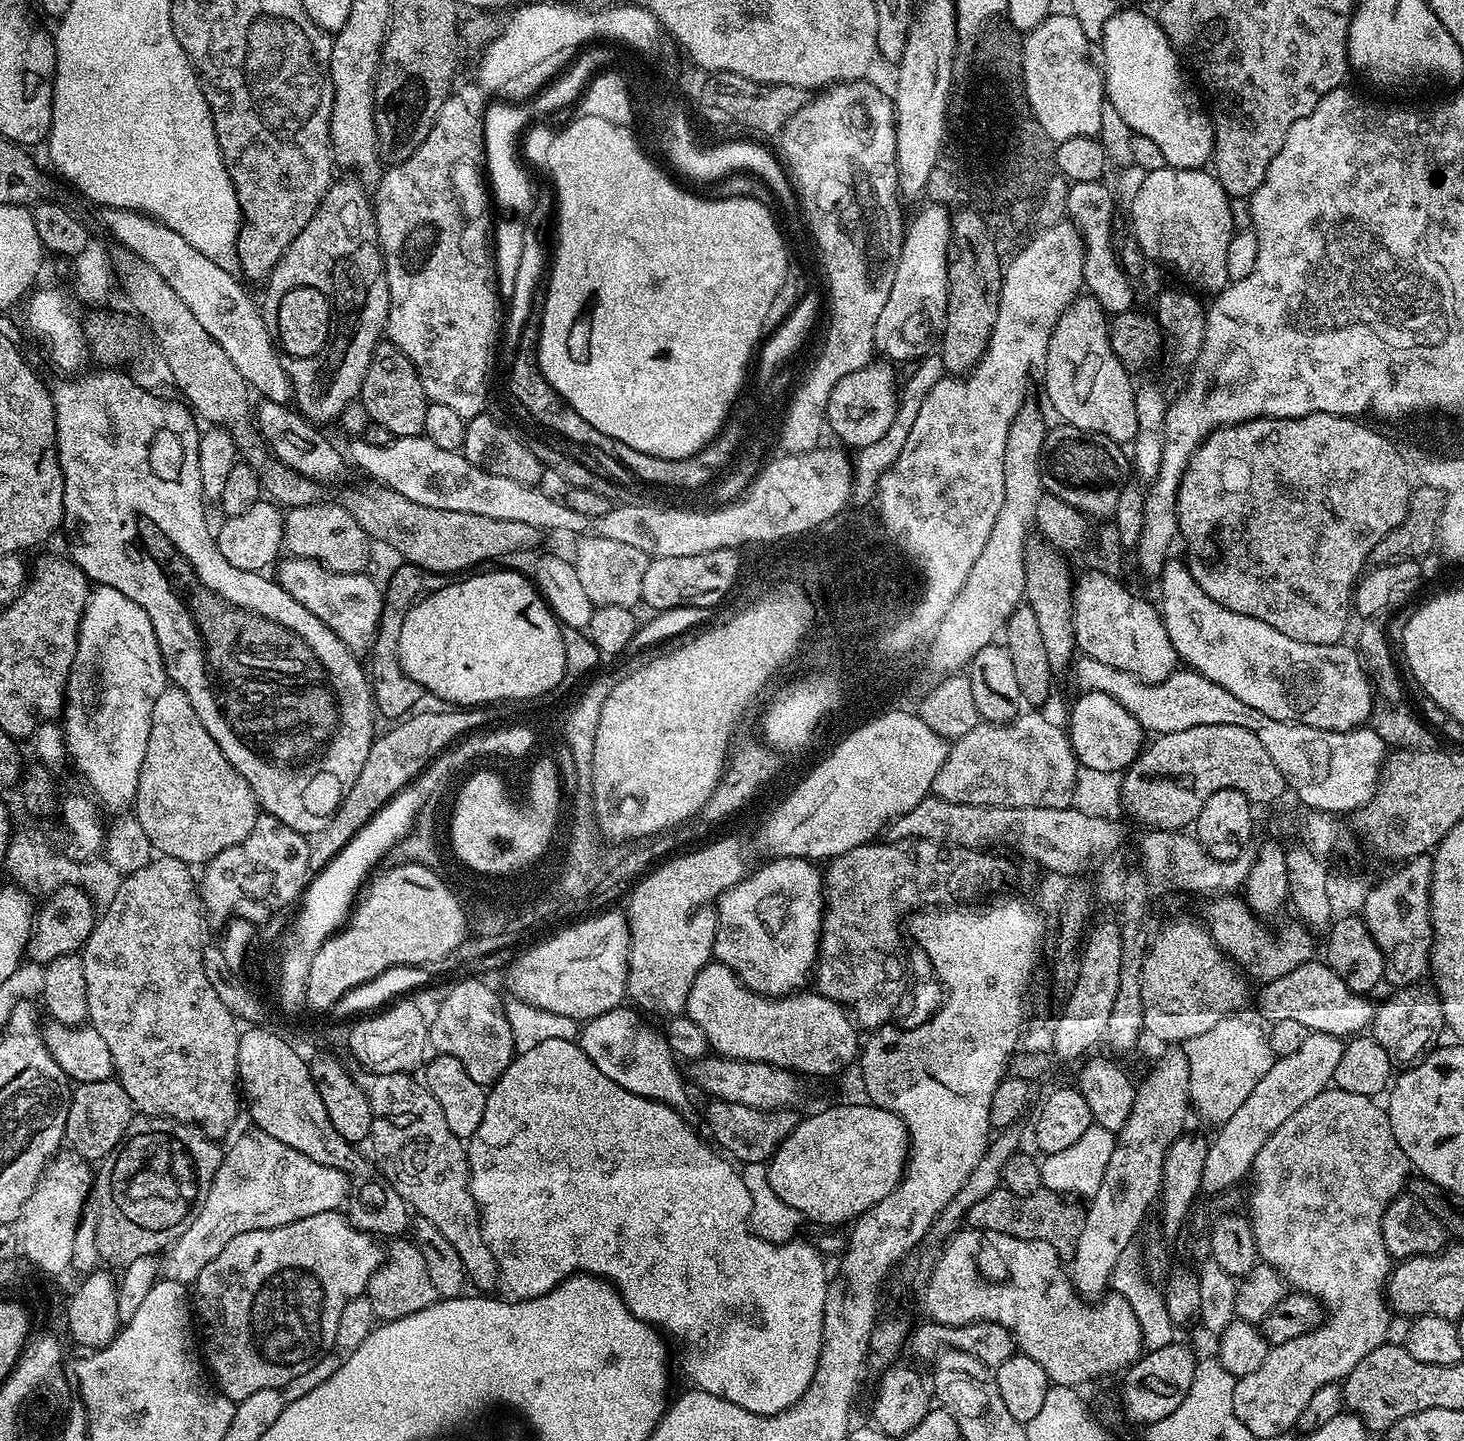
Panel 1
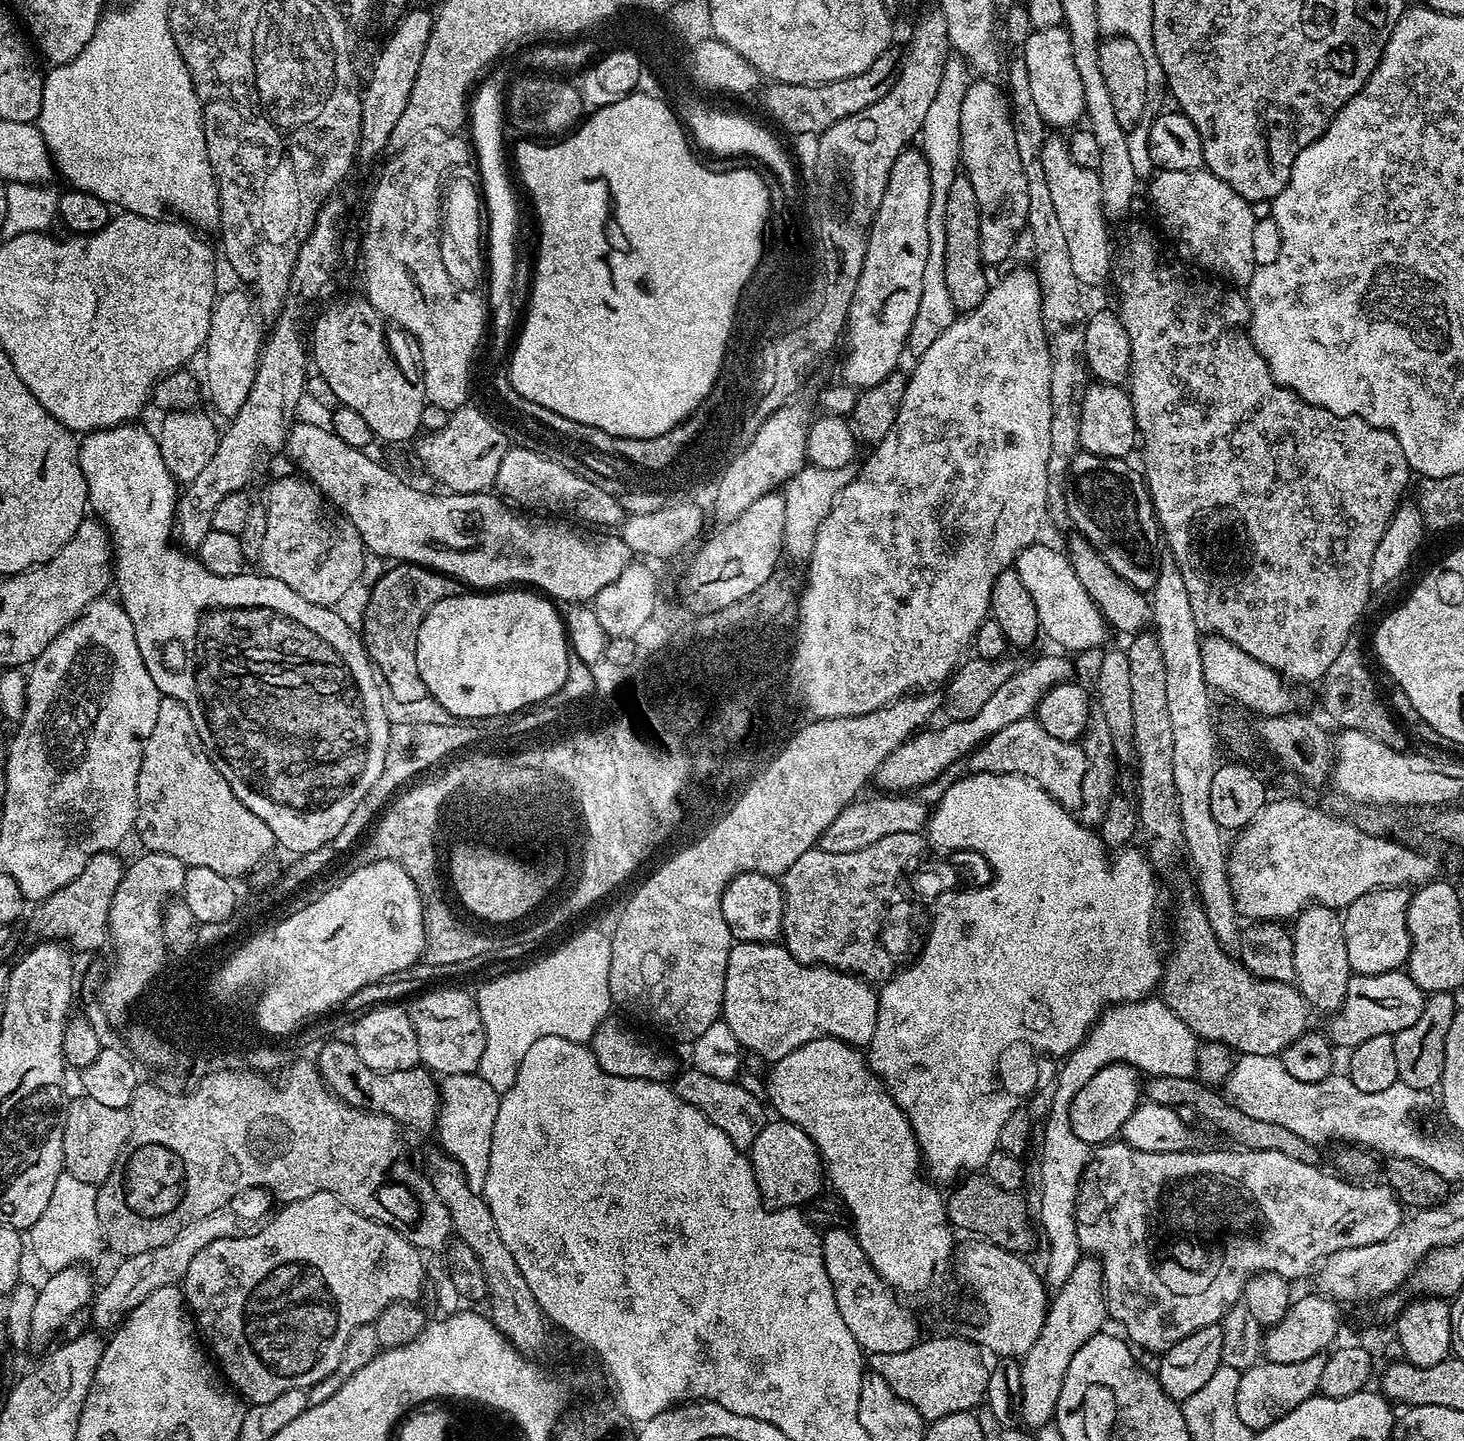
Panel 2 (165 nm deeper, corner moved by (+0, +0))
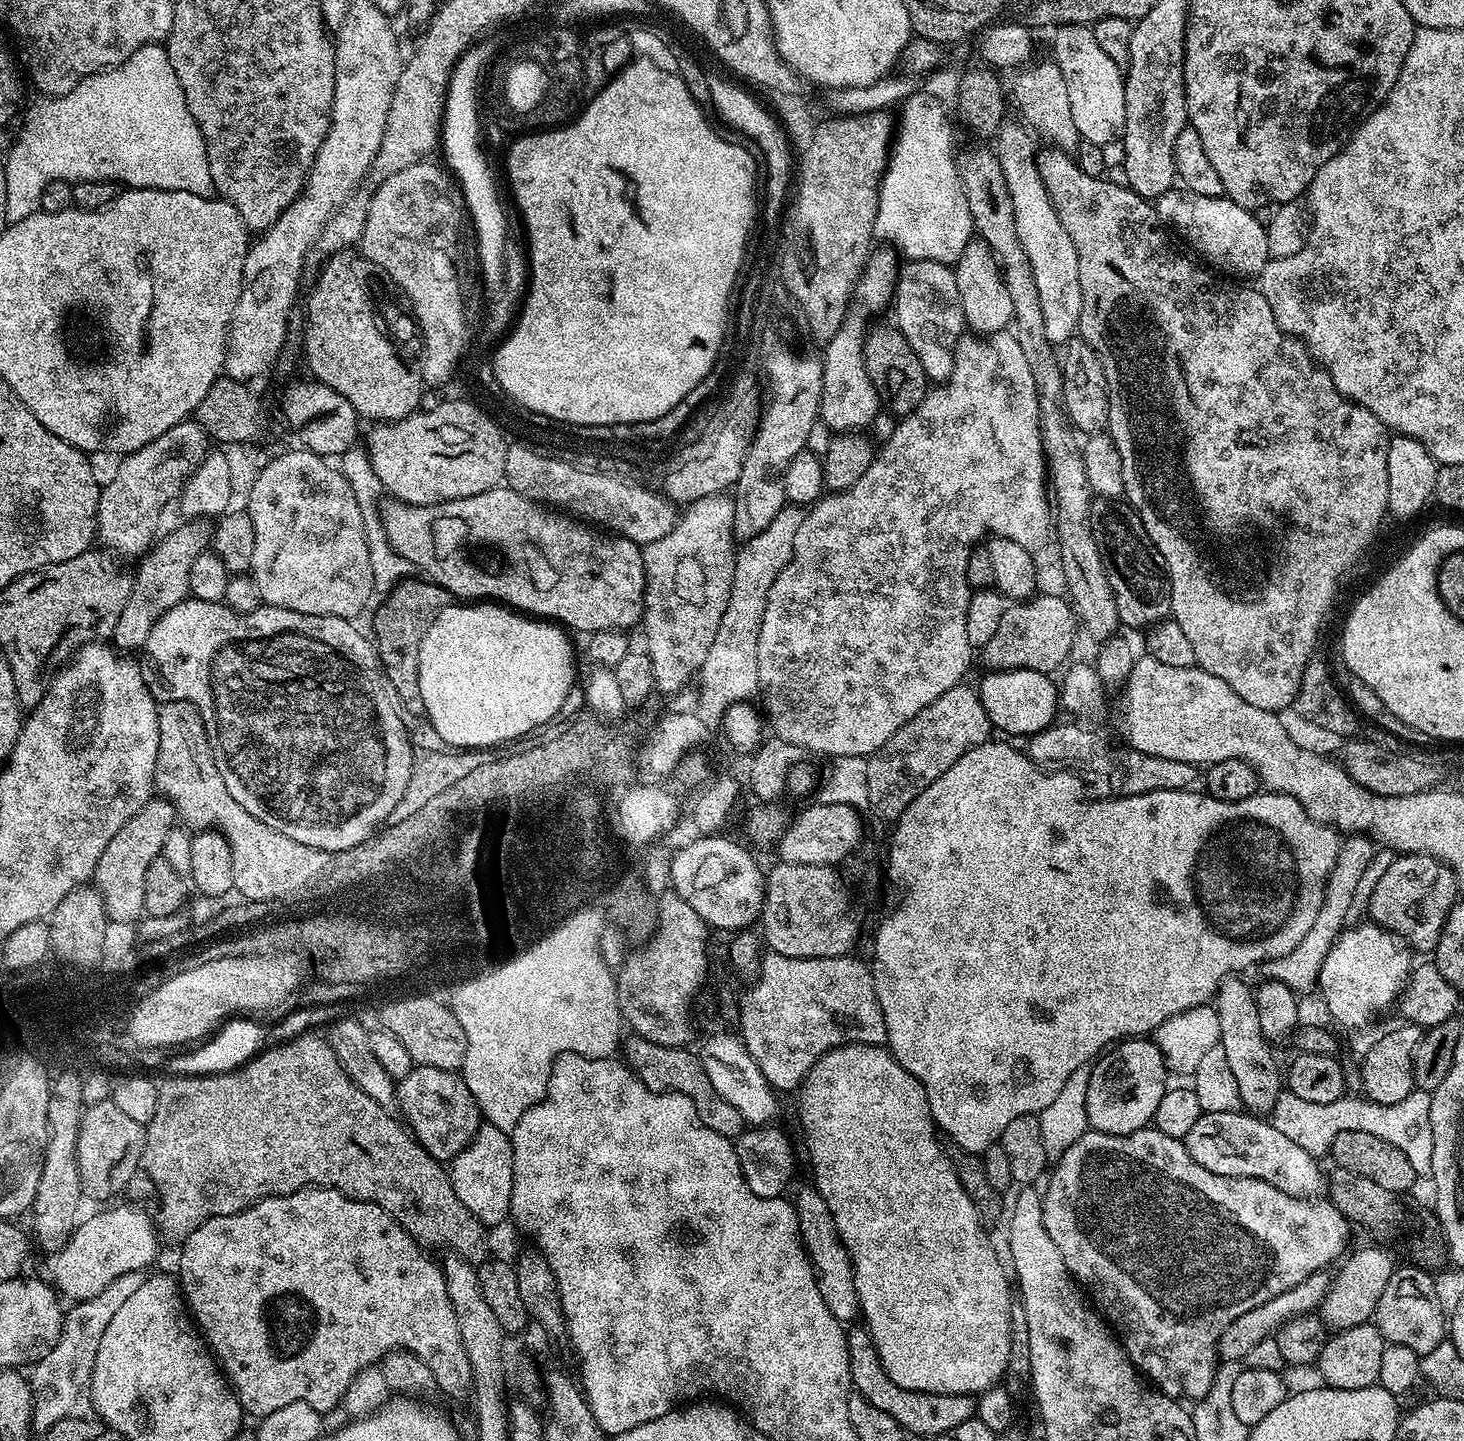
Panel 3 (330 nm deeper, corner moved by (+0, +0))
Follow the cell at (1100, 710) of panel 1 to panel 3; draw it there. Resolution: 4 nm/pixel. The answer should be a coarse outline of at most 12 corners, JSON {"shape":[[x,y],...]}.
{"shape":[[995,669],[977,687],[991,725],[1030,738],[1055,723],[1049,673]]}

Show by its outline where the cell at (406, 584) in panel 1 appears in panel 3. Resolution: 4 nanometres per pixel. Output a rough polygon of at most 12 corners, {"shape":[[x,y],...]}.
{"shape":[[404,578],[381,599],[371,635],[387,687],[424,716],[418,650],[450,593]]}

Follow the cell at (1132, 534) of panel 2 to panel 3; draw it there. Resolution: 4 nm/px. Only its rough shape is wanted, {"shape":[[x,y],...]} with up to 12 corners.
{"shape":[[1096,498],[1091,524],[1125,629],[1171,613],[1144,518]]}

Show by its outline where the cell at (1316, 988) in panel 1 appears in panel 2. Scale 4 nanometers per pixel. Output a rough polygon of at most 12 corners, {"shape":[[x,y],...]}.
{"shape":[[1407,971],[1353,975],[1327,1035],[1337,1049],[1418,1022]]}

